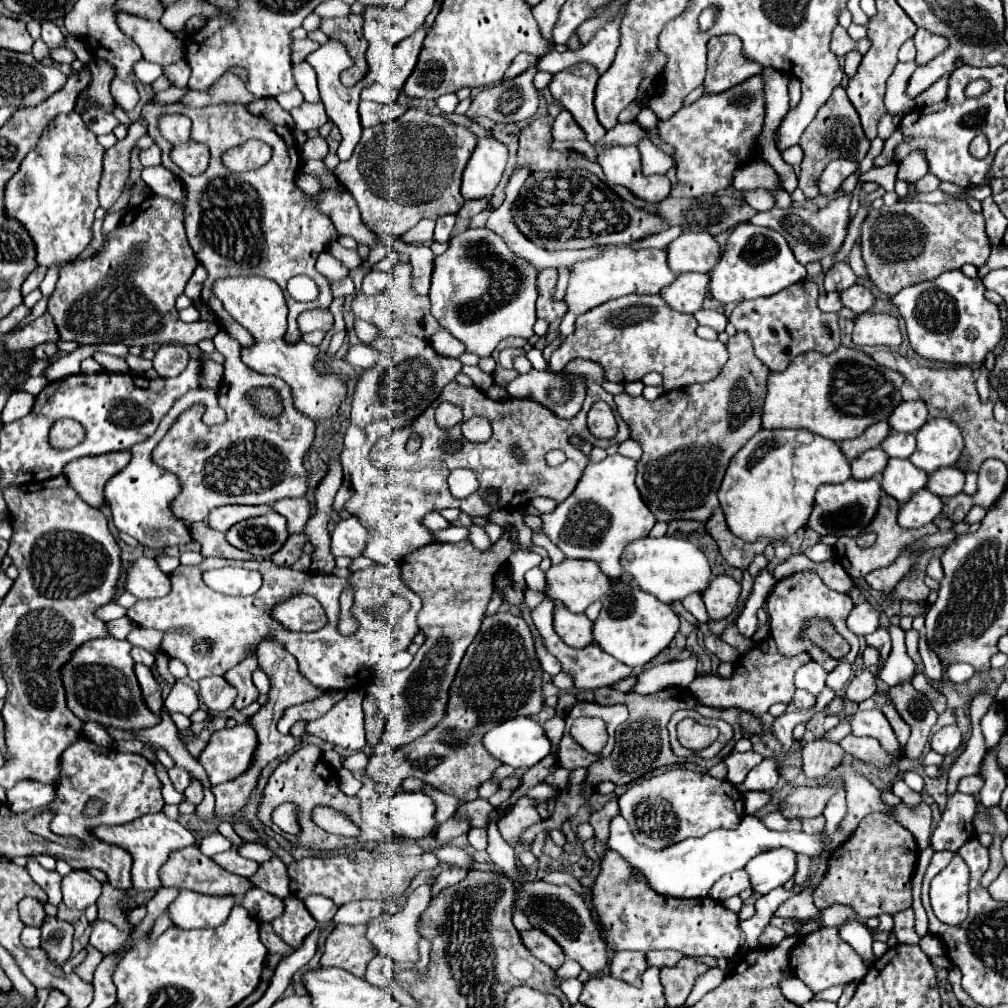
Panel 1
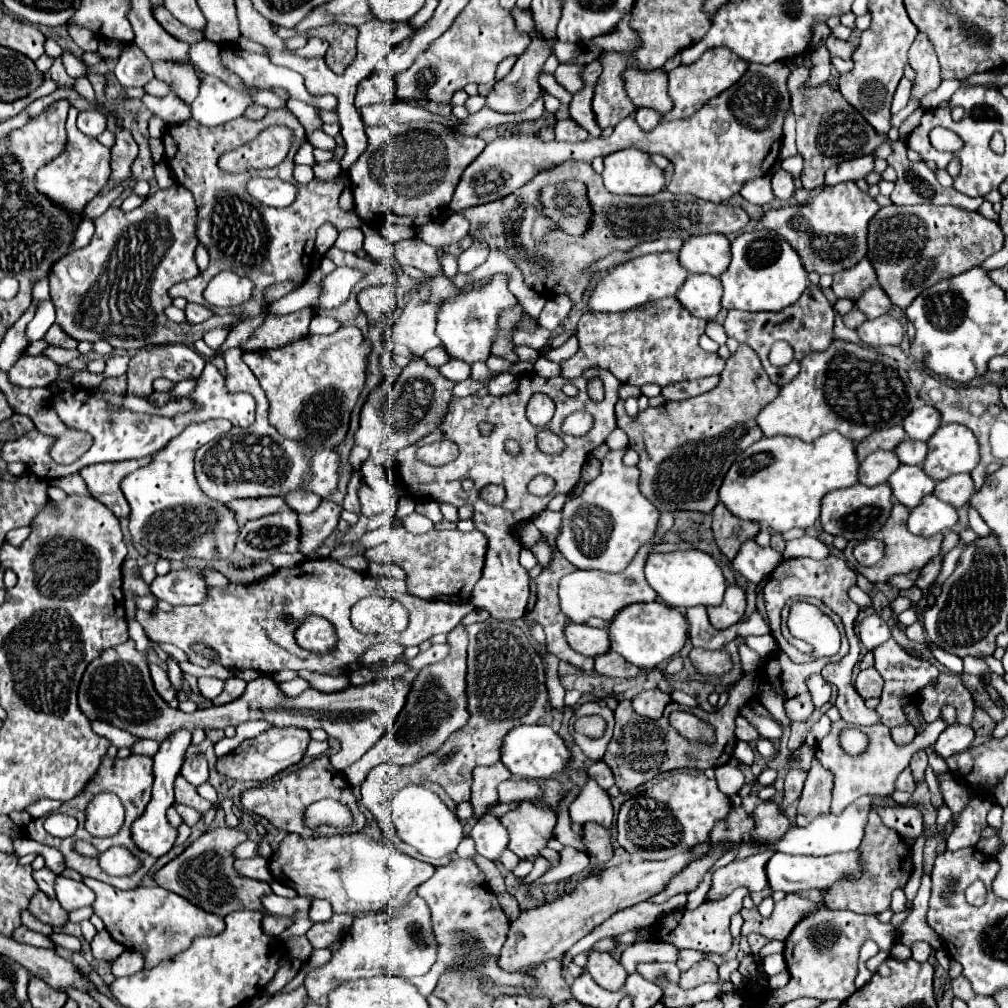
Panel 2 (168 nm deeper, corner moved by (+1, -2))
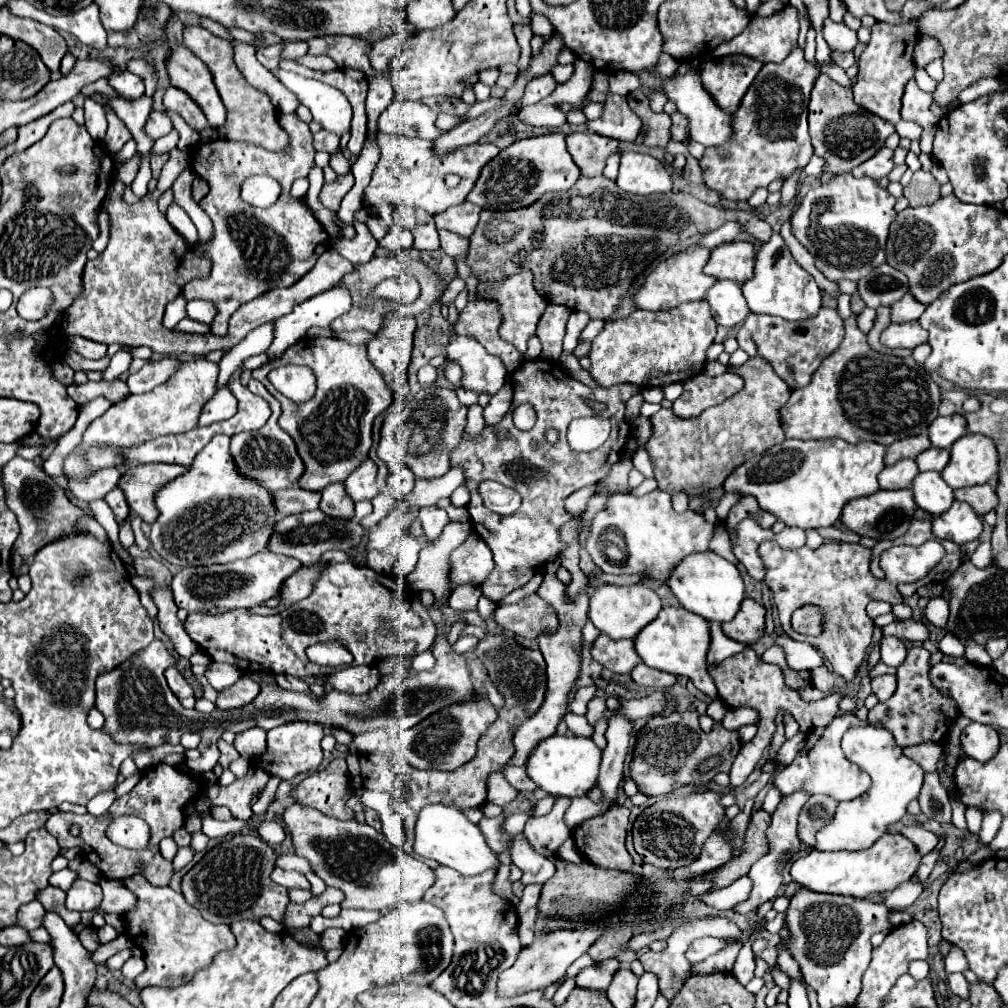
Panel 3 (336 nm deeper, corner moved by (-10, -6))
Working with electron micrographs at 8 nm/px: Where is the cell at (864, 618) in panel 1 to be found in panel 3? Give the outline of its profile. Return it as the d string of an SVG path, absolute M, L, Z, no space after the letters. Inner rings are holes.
M883 636L879 648L881 648L881 662L885 662L887 666L899 666L907 656L905 644L895 636Z

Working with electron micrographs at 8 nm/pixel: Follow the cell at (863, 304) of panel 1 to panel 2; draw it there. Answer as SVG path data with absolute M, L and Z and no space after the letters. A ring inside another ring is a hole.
M880 286L868 288L860 300L856 300L856 306L868 316L868 318L878 318L882 314L888 314L892 308L892 300L888 298L886 292L882 292Z

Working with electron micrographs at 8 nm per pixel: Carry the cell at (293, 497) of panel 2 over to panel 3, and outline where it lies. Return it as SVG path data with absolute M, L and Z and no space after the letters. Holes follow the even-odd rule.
M305 336L293 344L279 360L253 370L253 378L263 382L269 392L281 402L279 426L295 440L297 452L305 462L305 474L299 478L299 486L311 492L323 492L327 484L343 482L351 470L367 458L371 448L373 418L381 414L393 400L391 388L385 384L381 372L367 358L365 344L355 346L341 338L311 338ZM279 364L303 364L313 370L317 378L317 392L311 400L295 404L285 398L269 382L267 374Z

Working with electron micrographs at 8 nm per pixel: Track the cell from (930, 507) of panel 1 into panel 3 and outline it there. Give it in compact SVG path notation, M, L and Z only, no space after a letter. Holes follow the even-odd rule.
M953 502L951 508L931 522L931 532L939 540L951 540L955 544L965 544L977 540L983 530L983 518L973 512L967 502Z

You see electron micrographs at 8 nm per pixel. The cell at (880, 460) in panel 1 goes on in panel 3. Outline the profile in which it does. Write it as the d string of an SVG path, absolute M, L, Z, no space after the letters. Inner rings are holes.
M903 458L893 466L885 466L879 474L879 488L883 490L901 490L901 488L911 488L911 480L919 474L919 468L915 460Z

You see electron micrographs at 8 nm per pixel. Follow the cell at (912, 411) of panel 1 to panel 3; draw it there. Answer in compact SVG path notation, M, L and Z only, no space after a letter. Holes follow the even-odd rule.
M961 414L935 418L929 424L929 440L935 448L951 448L965 434L965 418Z

